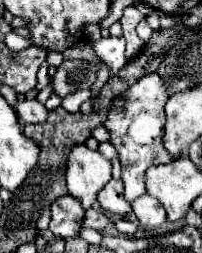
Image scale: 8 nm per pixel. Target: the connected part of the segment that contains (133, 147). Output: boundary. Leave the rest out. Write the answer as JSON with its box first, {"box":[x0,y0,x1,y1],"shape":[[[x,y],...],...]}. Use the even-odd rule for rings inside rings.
{"box":[102,73,182,201],"shape":[[[148,73],[140,77],[128,91],[112,99],[112,109],[108,111],[106,121],[102,123],[106,131],[110,133],[110,143],[116,147],[120,163],[122,163],[122,181],[126,187],[126,201],[134,201],[136,197],[146,193],[144,185],[144,173],[148,167],[156,163],[170,163],[174,159],[180,159],[182,155],[166,153],[162,145],[164,135],[164,123],[166,113],[164,105],[170,97],[170,87],[164,85],[164,79],[158,73]]]}

